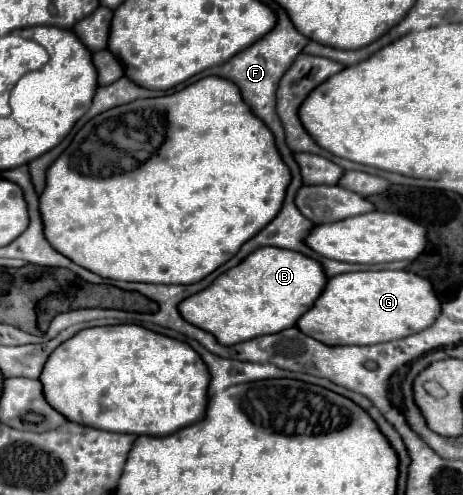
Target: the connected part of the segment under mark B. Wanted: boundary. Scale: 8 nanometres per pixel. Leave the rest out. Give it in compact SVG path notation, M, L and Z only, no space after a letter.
M258 248L236 268L220 274L212 286L186 298L178 308L184 320L210 332L222 346L292 328L322 294L328 276L320 262L282 248Z

